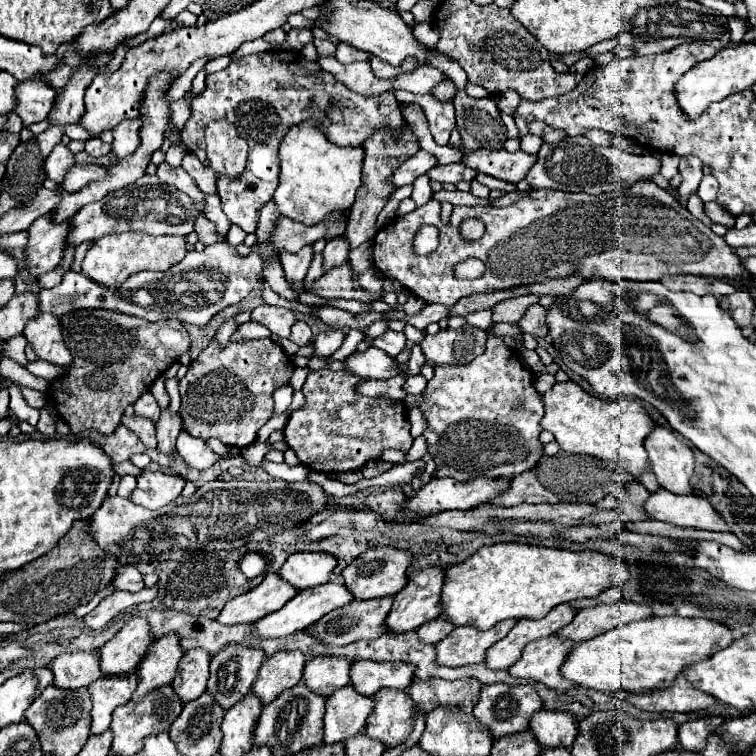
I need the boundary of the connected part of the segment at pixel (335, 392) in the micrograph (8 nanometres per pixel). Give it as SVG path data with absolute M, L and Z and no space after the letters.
M310 371L302 393L306 403L302 409L288 417L284 427L284 441L298 455L300 463L312 471L322 473L344 473L358 471L370 461L382 459L386 449L408 451L414 443L410 435L410 423L402 401L390 399L388 395L366 397L358 393L358 385L364 383L352 371Z

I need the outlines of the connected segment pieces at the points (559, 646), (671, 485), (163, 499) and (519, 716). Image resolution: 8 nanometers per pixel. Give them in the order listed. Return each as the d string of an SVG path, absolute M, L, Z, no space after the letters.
M556 637L532 641L524 647L522 657L512 667L508 667L508 673L518 679L544 683L550 689L568 689L572 683L560 675L560 665L564 663L572 645L574 643L560 643Z
M656 427L656 433L648 435L644 447L660 487L676 495L694 495L690 485L694 475L694 453L684 441L672 431Z
M142 471L136 477L136 489L130 493L130 501L136 505L144 505L148 509L160 509L174 501L182 489L184 479L178 475L164 475L164 473L152 473Z
M484 685L474 707L474 717L492 733L494 739L526 731L530 717L542 709L534 685Z

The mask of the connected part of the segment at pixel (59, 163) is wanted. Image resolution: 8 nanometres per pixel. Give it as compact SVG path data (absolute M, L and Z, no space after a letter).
M58 145L56 149L52 149L52 153L48 155L46 163L44 163L44 169L46 169L46 175L48 179L56 181L58 185L64 181L68 169L74 165L74 155L70 153L70 149L66 145Z

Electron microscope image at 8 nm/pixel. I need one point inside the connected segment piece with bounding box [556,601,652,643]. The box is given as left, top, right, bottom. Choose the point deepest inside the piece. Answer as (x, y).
(587, 622)

